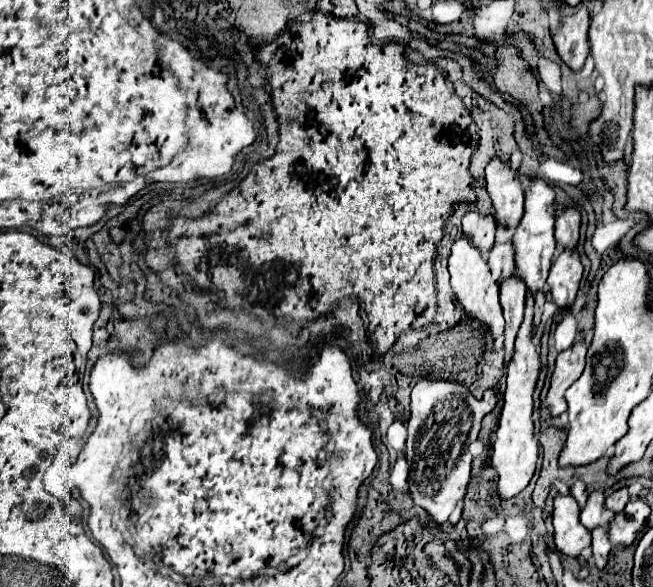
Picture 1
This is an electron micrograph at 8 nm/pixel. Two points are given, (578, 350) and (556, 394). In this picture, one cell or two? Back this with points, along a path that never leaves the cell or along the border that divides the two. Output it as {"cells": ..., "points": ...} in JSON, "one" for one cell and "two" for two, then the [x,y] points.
{"cells":"one","points":[[569,379]]}

